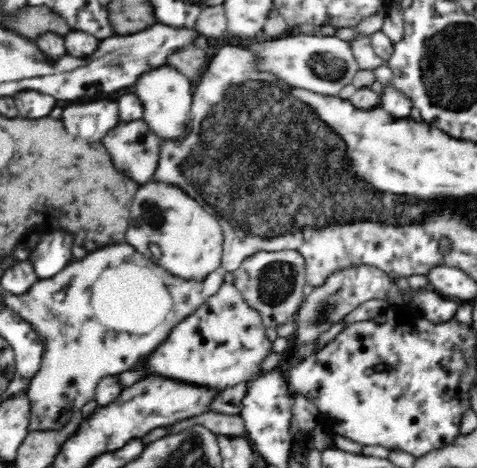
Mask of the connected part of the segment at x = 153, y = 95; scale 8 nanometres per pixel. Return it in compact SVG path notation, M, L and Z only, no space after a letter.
M160 66L143 73L132 90L138 96L143 107L143 119L162 141L180 143L192 133L194 127L192 109L192 82L174 71L170 66Z

